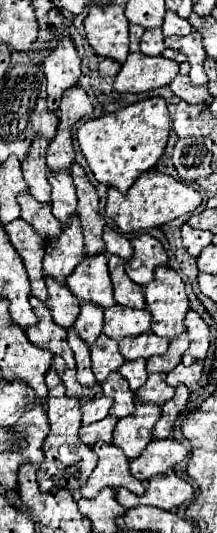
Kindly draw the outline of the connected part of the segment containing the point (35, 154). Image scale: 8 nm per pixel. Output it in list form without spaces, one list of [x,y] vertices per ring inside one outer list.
[[[37,134],[31,142],[31,148],[27,152],[27,158],[21,164],[23,178],[29,186],[29,192],[35,200],[49,204],[51,202],[51,188],[47,182],[47,164],[45,164],[45,150],[49,140],[41,134]]]

